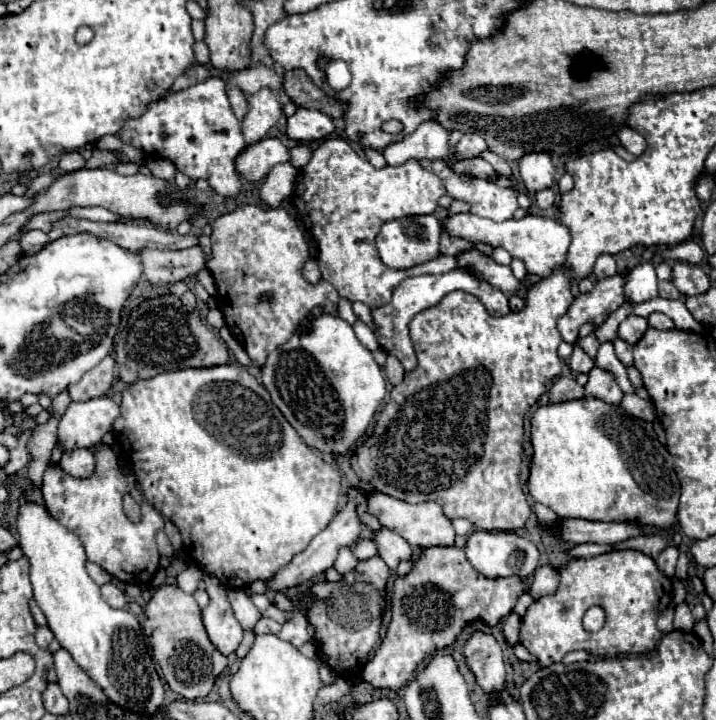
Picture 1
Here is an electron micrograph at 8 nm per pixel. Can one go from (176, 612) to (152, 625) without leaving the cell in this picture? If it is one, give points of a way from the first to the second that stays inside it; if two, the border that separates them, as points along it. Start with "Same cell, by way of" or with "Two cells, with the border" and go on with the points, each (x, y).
Same cell, by way of (166, 621)

